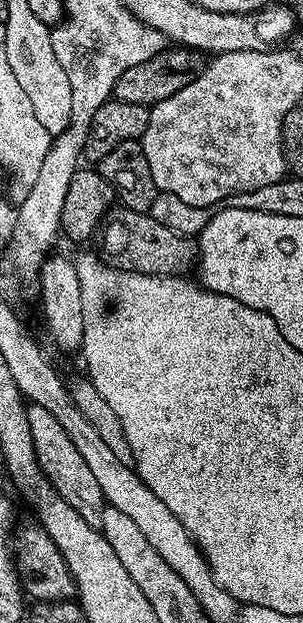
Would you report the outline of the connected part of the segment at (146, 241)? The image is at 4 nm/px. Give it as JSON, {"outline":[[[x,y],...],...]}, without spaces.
{"outline":[[[122,205],[108,214],[101,227],[103,251],[101,255],[112,267],[142,275],[179,277],[197,263],[197,243],[194,238],[177,233],[145,211],[131,211]]]}

